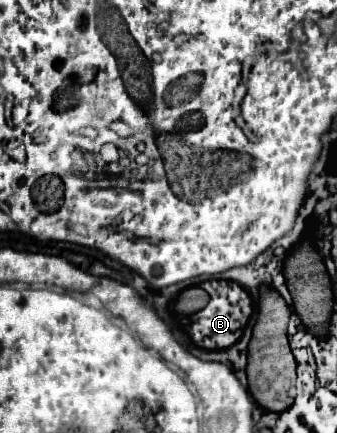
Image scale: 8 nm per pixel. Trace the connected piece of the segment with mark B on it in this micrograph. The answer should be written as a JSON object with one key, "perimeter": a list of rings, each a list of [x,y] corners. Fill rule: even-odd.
{"perimeter":[[[209,280],[209,282],[203,282],[203,288],[211,296],[211,300],[203,310],[191,314],[191,324],[187,332],[197,346],[211,346],[215,350],[229,348],[239,340],[243,328],[247,326],[253,314],[253,298],[243,286],[231,280]]]}

